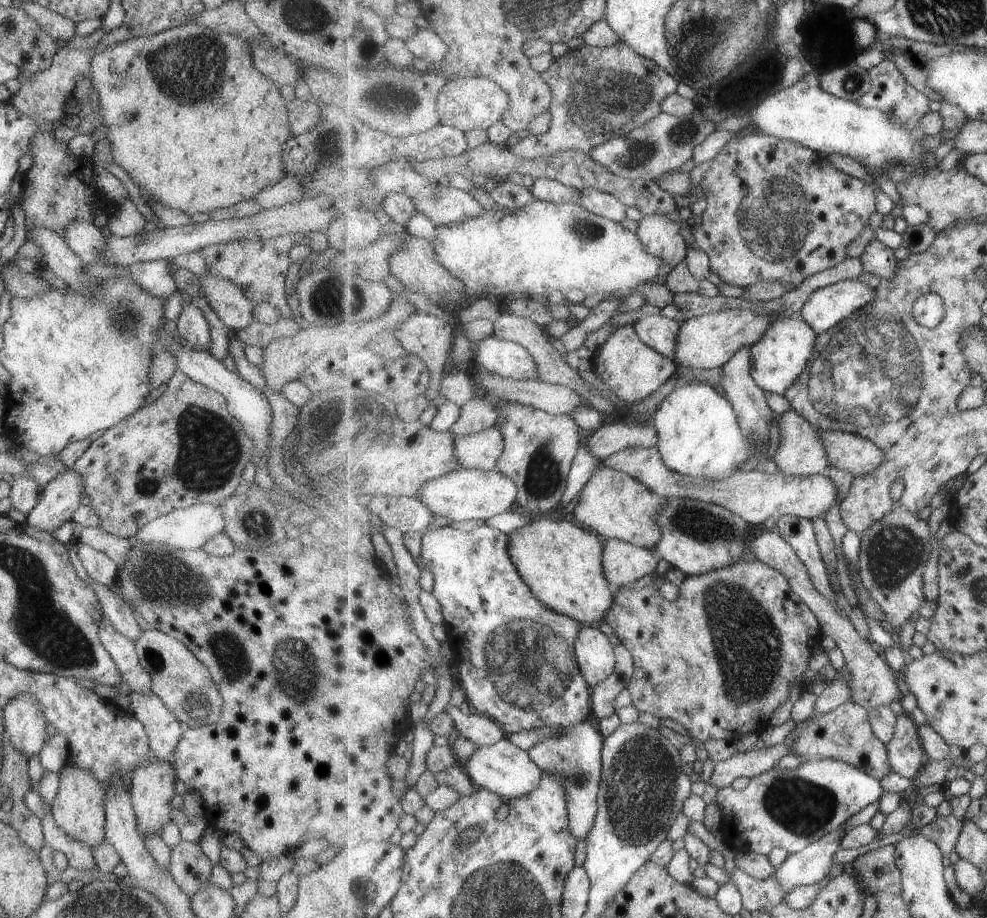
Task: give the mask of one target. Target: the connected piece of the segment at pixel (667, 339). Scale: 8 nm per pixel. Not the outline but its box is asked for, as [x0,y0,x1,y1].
[633,315,682,359]

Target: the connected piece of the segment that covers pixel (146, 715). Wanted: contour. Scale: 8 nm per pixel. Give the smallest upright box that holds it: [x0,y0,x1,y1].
[127,692,183,761]

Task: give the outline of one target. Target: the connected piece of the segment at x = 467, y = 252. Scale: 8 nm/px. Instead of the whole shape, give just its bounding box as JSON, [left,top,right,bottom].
[433,199,665,302]

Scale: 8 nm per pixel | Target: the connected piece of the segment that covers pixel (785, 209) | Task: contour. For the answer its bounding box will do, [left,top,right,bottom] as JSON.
[688,133,878,288]

